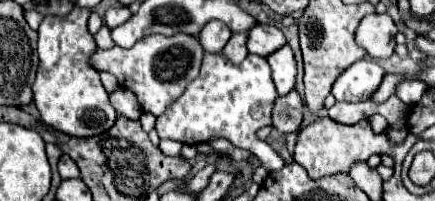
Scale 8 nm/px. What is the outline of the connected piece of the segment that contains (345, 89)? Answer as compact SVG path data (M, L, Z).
M358 60L346 68L332 86L338 102L356 103L368 100L380 86L386 70L374 60Z

